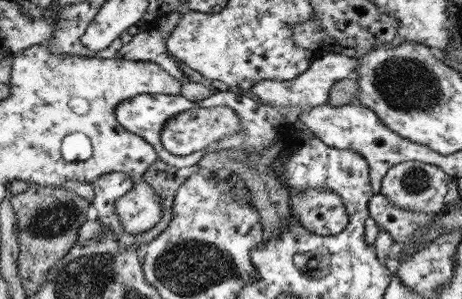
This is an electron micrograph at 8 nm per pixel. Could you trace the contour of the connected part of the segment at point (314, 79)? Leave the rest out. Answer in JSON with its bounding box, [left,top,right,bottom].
[251,52,359,124]

